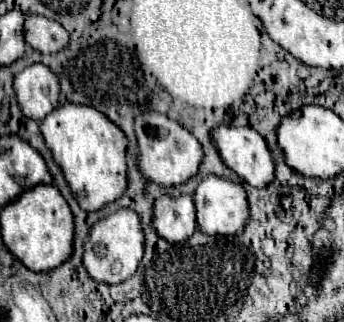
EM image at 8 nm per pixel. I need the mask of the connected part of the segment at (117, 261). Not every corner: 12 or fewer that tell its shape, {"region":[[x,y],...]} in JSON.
{"region":[[120,208],[92,226],[84,266],[96,282],[136,272],[146,238]]}

